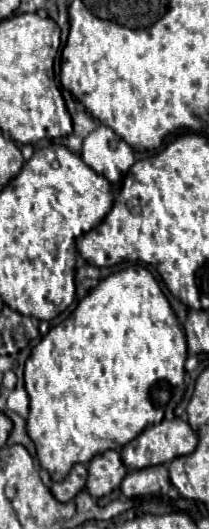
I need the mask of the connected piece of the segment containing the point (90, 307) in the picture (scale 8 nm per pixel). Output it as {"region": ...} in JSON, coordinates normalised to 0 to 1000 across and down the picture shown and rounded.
{"region":[[[612,505],[584,509],[565,516],[536,516],[526,524],[488,527],[450,546],[431,546],[431,554],[373,573],[373,580],[354,584],[354,592],[306,603],[287,614],[249,618],[239,629],[220,637],[201,637],[201,645],[153,660],[153,671],[134,675],[115,696],[115,728],[144,750],[144,784],[134,784],[134,819],[144,830],[172,841],[172,860],[191,879],[239,894],[249,909],[297,909],[316,902],[316,894],[335,894],[344,879],[364,875],[431,875],[459,860],[488,860],[517,849],[555,849],[574,853],[603,837],[622,837],[660,819],[679,819],[708,803],[727,800],[756,802],[785,792],[785,766],[813,766],[813,777],[861,762],[890,724],[880,724],[880,682],[890,682],[890,633],[880,626],[852,618],[852,603],[804,573],[804,565],[785,561],[756,531],[737,527],[737,520],[679,505]]]}

